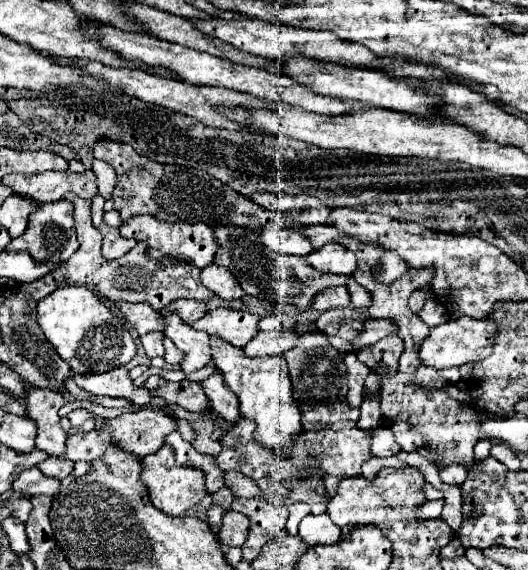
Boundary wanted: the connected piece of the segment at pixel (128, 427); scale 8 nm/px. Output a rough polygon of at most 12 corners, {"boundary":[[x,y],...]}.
{"boundary":[[160,410],[100,418],[68,436],[64,458],[100,460],[116,446],[144,458],[176,430]]}

